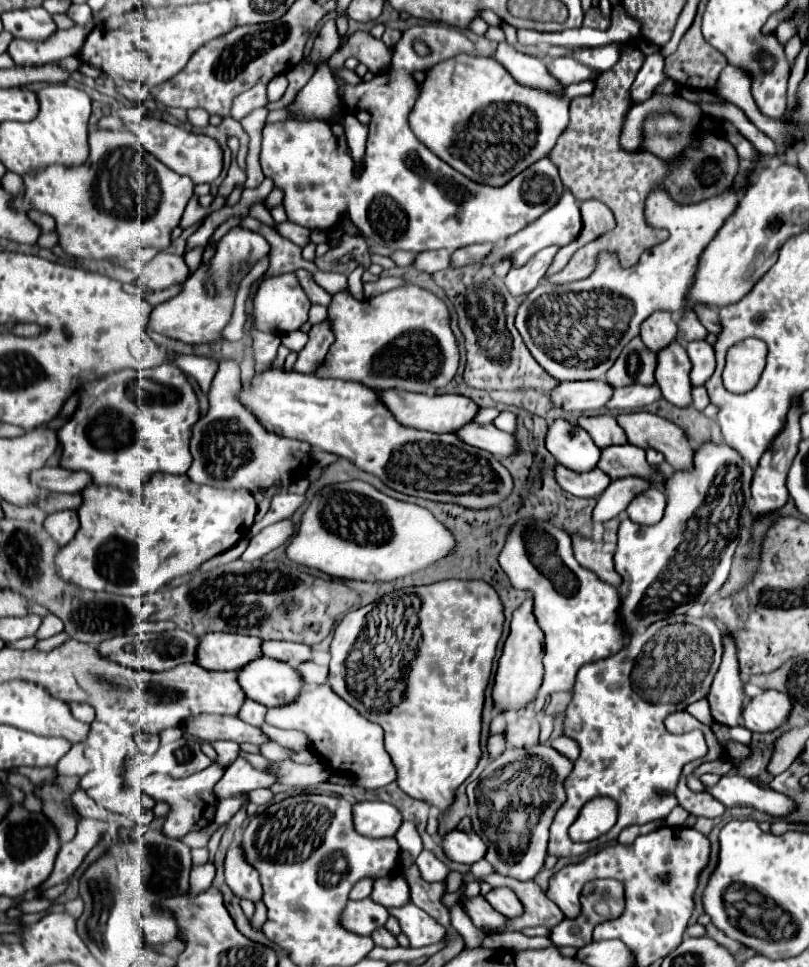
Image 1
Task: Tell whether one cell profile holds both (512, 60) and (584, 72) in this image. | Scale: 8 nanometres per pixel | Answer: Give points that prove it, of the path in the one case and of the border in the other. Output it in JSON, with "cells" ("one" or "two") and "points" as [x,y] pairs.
{"cells":"two","points":[[546,61],[548,71],[550,71],[550,73],[556,79],[561,80],[561,82],[565,86]]}

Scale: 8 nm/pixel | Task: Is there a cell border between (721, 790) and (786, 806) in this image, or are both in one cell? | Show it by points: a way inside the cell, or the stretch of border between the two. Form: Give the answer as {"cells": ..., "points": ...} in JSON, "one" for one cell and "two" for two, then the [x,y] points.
{"cells":"one","points":[[753,798]]}

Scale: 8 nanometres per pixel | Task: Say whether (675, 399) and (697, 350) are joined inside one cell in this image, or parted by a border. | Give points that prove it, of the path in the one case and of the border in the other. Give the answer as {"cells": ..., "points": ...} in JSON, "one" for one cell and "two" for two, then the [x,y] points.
{"cells":"two","points":[[685,344],[688,357],[691,361],[690,379],[693,386]]}

